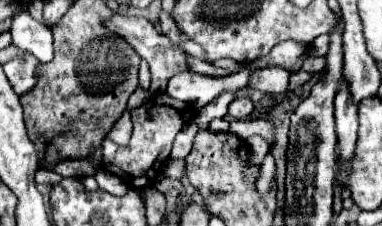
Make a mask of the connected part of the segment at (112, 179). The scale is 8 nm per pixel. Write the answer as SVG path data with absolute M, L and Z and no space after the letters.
M100 169L95 174L95 179L99 189L109 192L112 195L122 196L128 192L126 184L124 184L120 178L114 176L114 174L110 174L110 172L105 169Z

